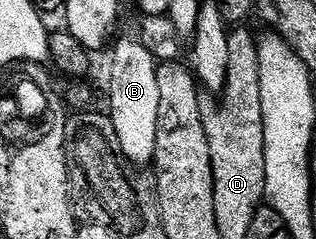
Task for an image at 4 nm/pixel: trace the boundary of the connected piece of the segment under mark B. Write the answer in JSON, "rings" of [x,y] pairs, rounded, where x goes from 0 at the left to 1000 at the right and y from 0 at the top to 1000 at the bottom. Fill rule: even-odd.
{"rings":[[[443,159],[377,163],[367,167],[370,201],[358,213],[358,268],[345,280],[342,460],[396,653],[427,690],[472,690],[484,682],[503,523],[503,264]]]}

